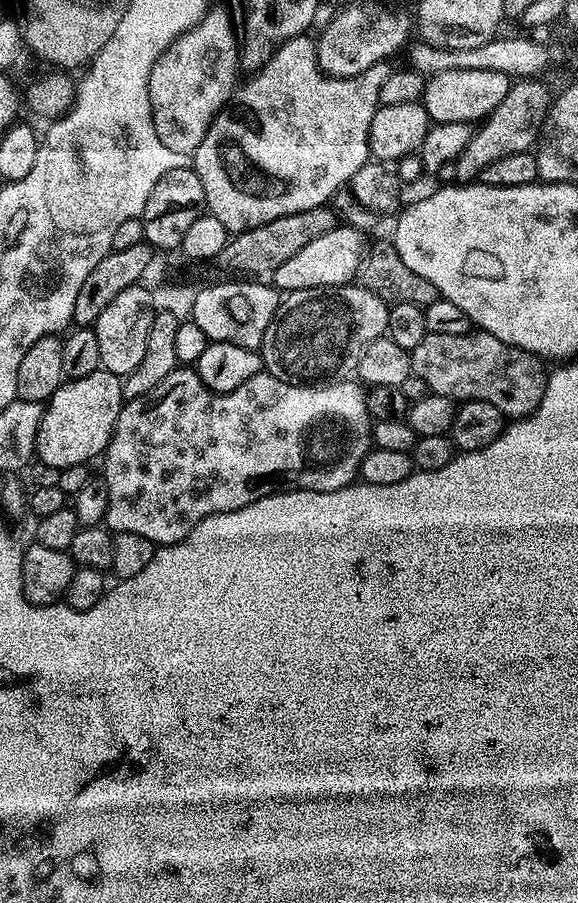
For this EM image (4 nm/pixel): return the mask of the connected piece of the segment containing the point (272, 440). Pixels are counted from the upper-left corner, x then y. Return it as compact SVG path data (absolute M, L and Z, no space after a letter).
M177 366L154 390L120 409L112 441L102 456L102 478L108 487L107 527L113 533L142 534L158 546L177 544L207 516L250 506L271 492L294 488L329 492L346 487L357 479L362 458L373 447L363 391L356 382L309 386L279 380L262 370L238 390L211 392L195 370Z

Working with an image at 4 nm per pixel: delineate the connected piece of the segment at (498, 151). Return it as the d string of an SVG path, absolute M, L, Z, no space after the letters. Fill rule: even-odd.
M540 78L517 79L509 87L506 98L502 98L502 102L494 106L492 113L479 121L477 128L480 129L477 132L475 129L469 135L462 154L455 161L457 181L475 181L480 175L482 166L490 166L494 158L506 158L506 154L518 154L535 149L554 99L554 92L551 92L542 80Z

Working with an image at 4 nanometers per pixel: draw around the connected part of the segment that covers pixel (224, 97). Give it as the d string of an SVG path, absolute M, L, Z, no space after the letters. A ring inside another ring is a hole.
M209 11L188 32L184 32L154 62L150 70L150 106L154 130L162 138L162 146L170 146L178 154L191 157L197 146L206 138L206 130L212 120L233 99L237 87L236 68L238 69L238 36L232 33L232 24L224 12Z

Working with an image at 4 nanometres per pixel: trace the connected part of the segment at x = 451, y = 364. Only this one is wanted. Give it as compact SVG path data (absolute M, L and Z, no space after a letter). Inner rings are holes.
M470 330L466 334L434 334L428 332L418 346L410 353L412 357L412 375L426 382L429 393L444 396L453 402L481 400L490 402L490 406L498 406L505 418L528 416L540 403L544 387L548 381L548 372L544 368L545 361L532 352L522 350L513 344L502 342L502 338L490 335L483 330Z

